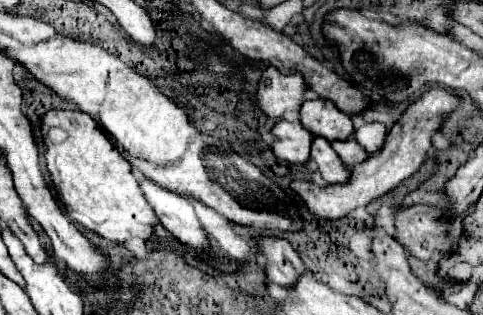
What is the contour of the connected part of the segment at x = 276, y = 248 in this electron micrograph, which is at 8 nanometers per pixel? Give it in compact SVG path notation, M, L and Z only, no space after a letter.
M262 238L260 254L264 254L268 258L268 262L266 262L268 280L274 284L280 284L286 290L292 288L306 270L302 260L298 258L296 250L286 240Z

